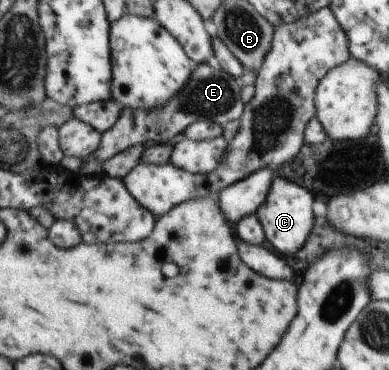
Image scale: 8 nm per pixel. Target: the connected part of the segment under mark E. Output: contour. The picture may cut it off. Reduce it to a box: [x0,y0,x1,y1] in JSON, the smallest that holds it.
[60,62,244,173]

